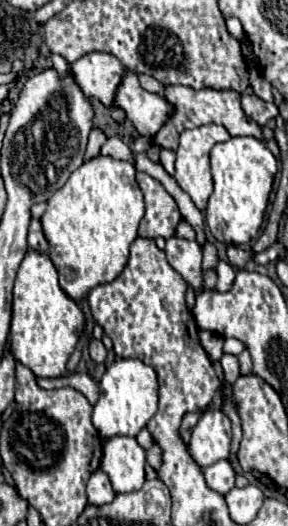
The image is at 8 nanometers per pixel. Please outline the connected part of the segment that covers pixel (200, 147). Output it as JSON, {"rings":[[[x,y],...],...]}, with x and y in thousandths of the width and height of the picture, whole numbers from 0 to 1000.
{"rings":[[[719,236],[719,240],[691,240],[691,243],[670,243],[670,247],[628,251],[601,338],[615,342],[628,361],[642,361],[663,373],[663,380],[677,384],[677,392],[691,399],[712,399],[719,380],[740,365],[740,338],[733,338],[733,323],[726,323],[726,289],[753,270],[781,270],[795,262],[802,262],[795,251],[774,240],[753,240],[753,236]]]}

